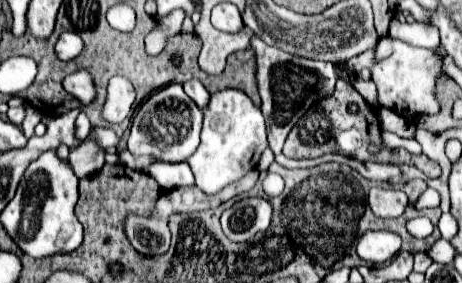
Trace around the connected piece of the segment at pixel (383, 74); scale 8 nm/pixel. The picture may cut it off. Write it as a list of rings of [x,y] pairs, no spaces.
[[[394,39],[394,51],[390,57],[376,63],[374,51],[368,51],[368,53],[362,53],[360,57],[350,59],[346,65],[352,72],[358,72],[363,68],[372,71],[372,79],[378,87],[378,105],[376,107],[390,107],[396,113],[400,113],[402,117],[406,117],[408,121],[414,121],[416,115],[420,115],[420,113],[434,115],[440,109],[438,101],[434,97],[434,83],[436,83],[436,77],[442,73],[442,57],[444,55],[446,53],[442,47],[438,51],[430,51],[430,49],[414,47],[410,43]]]

